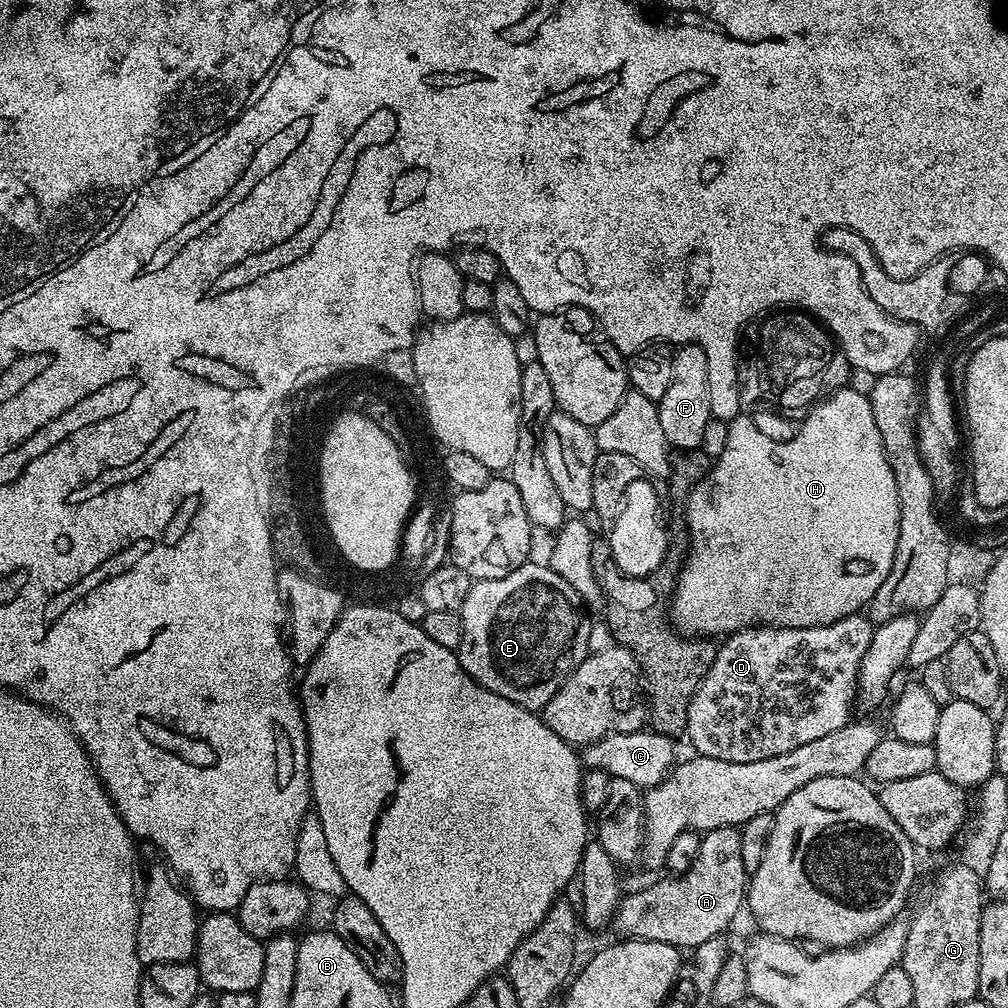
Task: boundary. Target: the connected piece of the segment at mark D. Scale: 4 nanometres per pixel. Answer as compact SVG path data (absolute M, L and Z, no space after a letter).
M857 614L847 616L833 624L826 626L810 626L809 628L773 628L771 626L757 626L744 628L741 632L731 633L717 647L716 657L706 670L694 698L690 698L688 711L688 726L686 737L696 747L695 751L702 756L718 758L722 762L758 762L762 758L774 758L778 754L790 754L790 750L798 750L798 746L806 746L806 742L814 742L814 738L822 738L826 734L834 734L841 726L849 723L852 712L852 700L858 696L858 681L860 678L860 663L872 641L874 625L867 615Z

